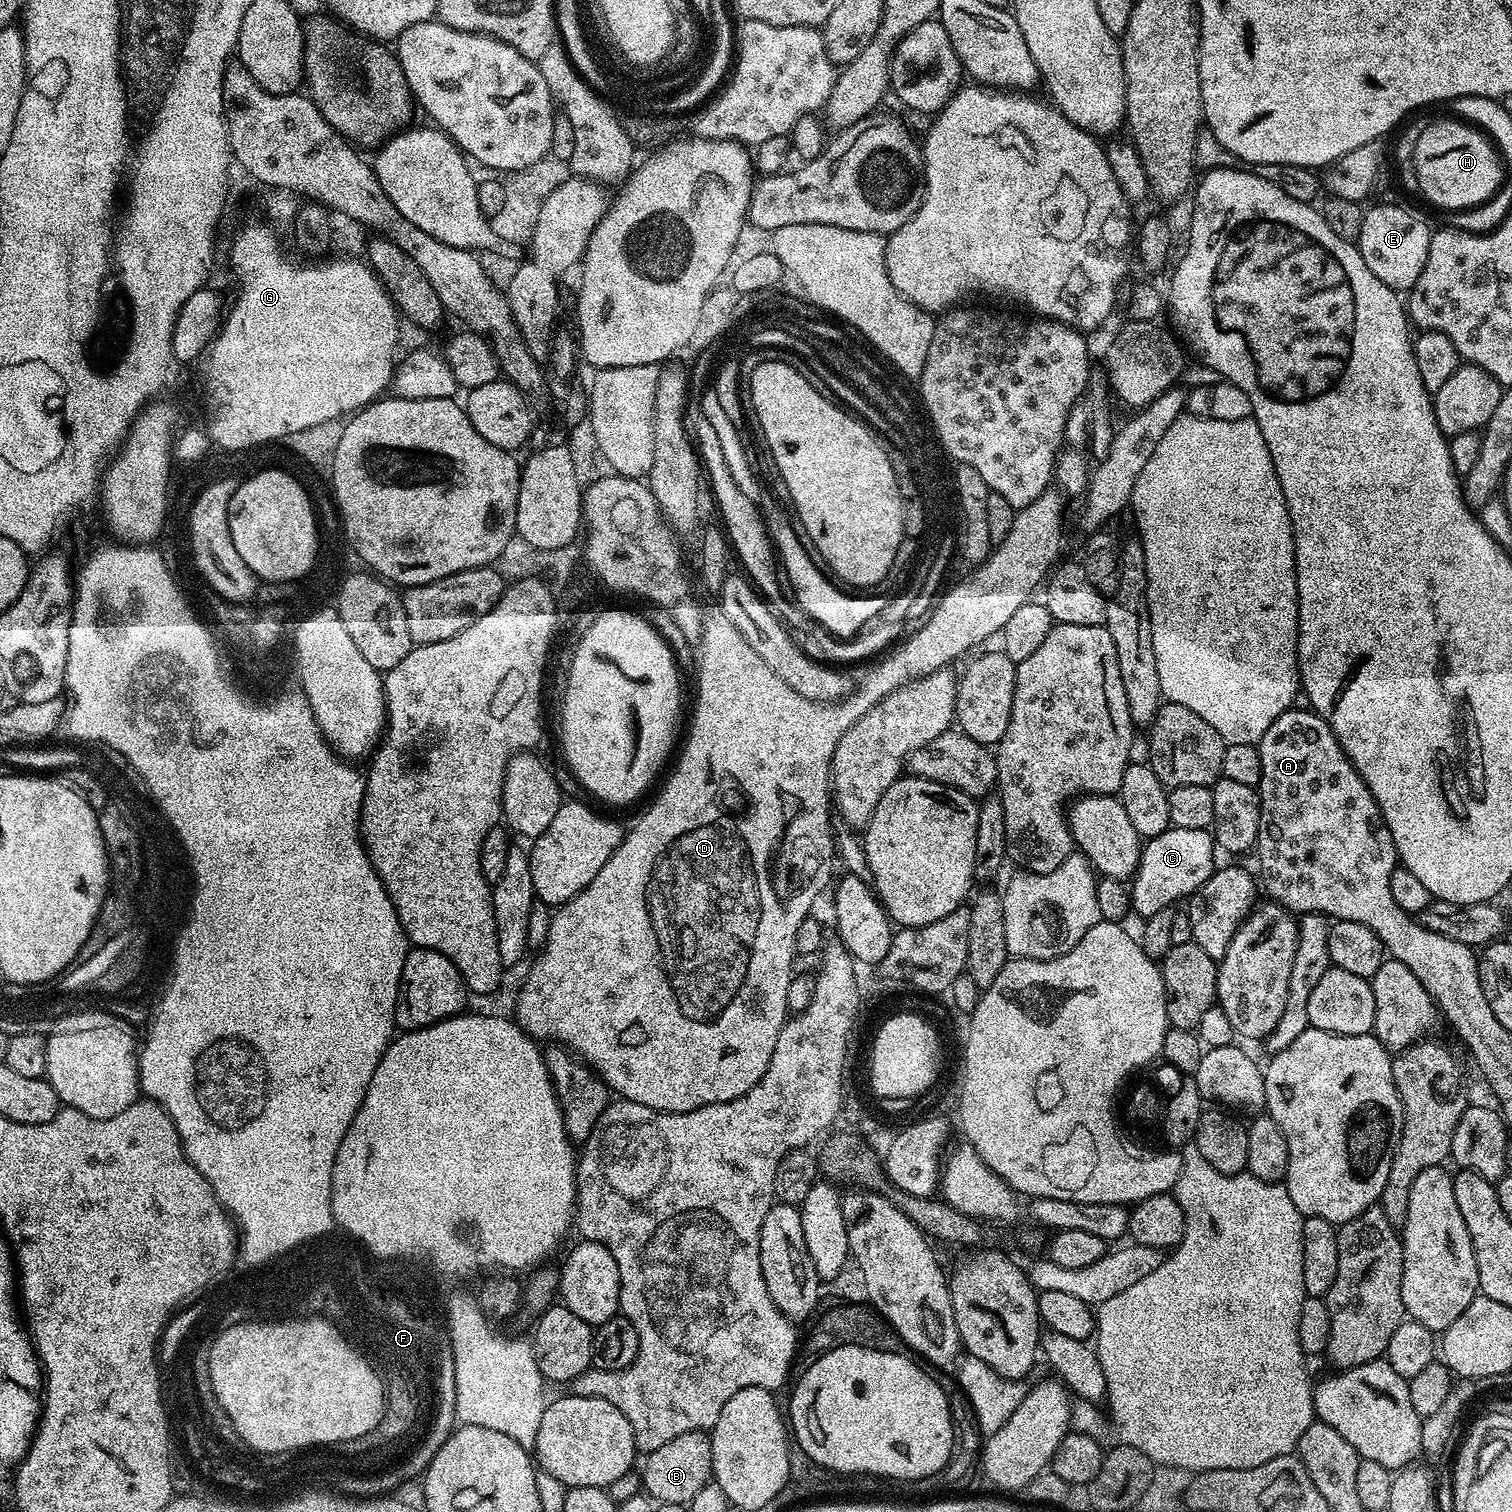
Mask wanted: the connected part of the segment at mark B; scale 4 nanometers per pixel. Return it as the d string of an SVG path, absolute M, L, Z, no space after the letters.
M708 1432L678 1434L666 1446L647 1453L643 1457L642 1488L653 1501L662 1504L688 1505L712 1479L712 1441Z

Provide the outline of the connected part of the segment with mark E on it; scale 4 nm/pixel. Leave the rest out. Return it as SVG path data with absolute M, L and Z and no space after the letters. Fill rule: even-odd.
M1376 204L1365 211L1362 218L1362 234L1358 247L1370 274L1378 282L1386 282L1397 294L1407 293L1418 282L1422 266L1426 266L1426 254L1430 254L1433 229L1412 212L1396 204Z

